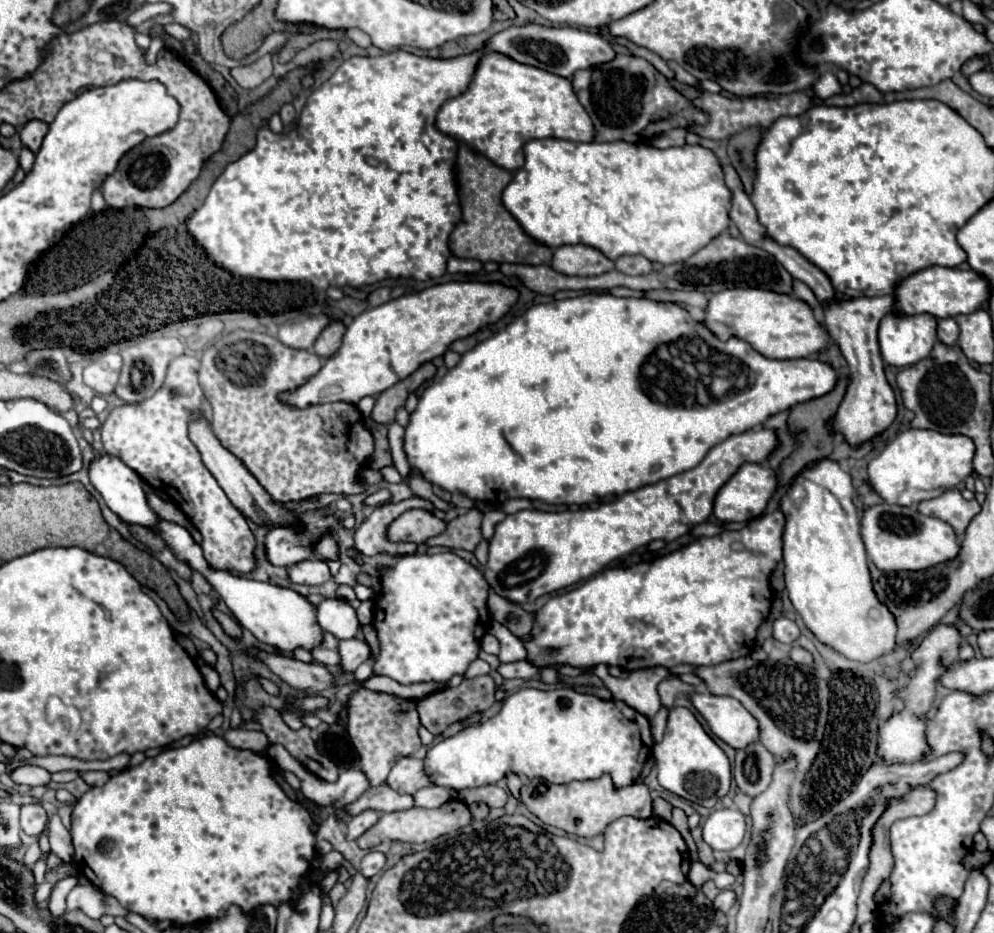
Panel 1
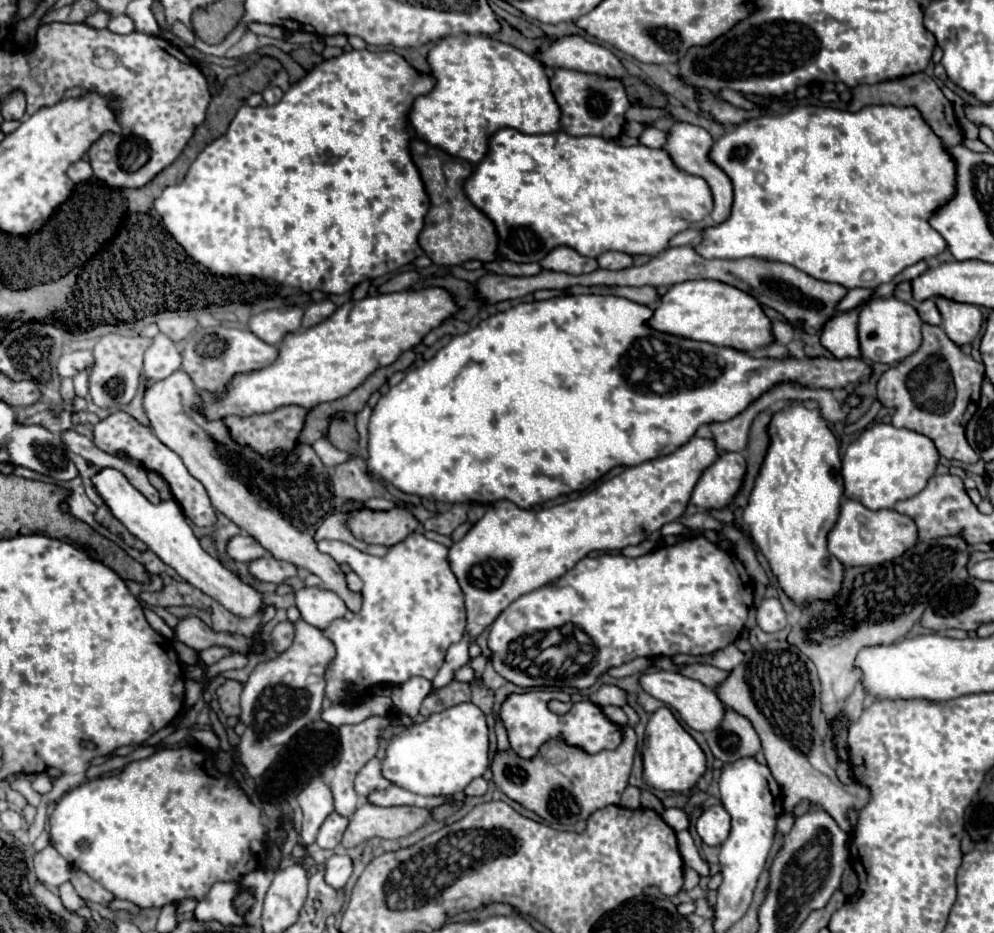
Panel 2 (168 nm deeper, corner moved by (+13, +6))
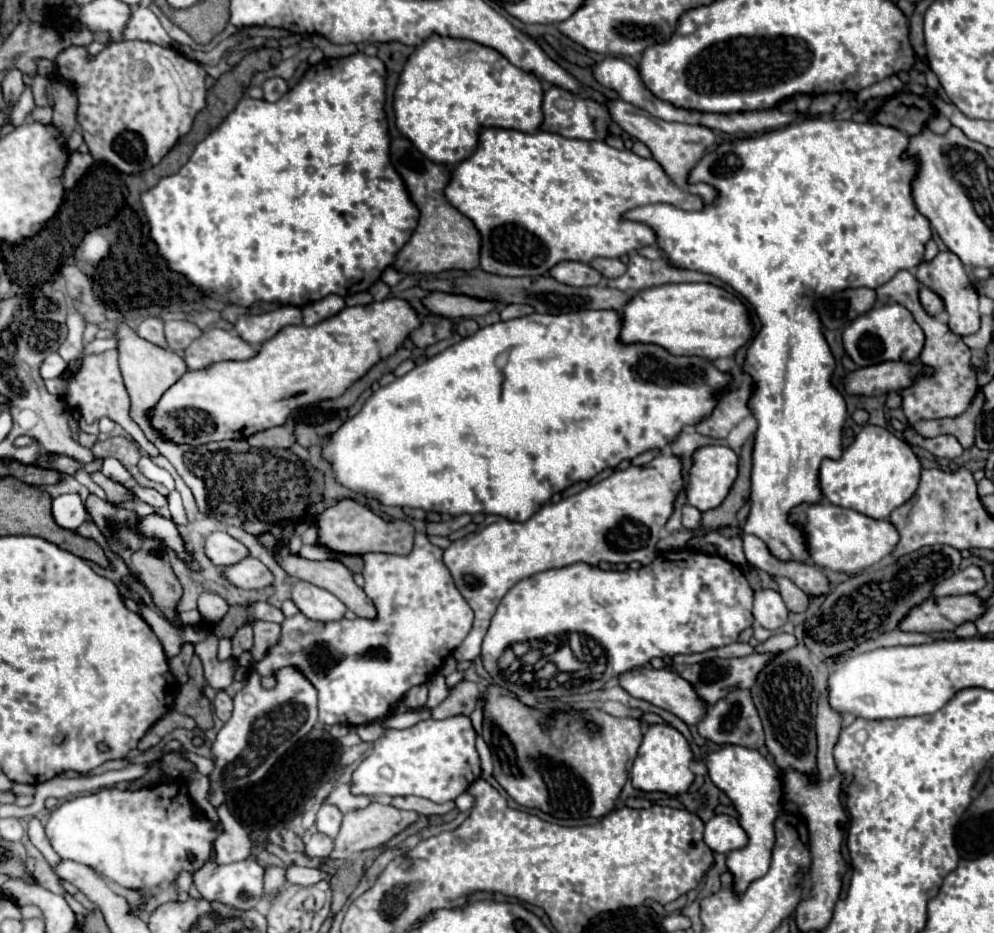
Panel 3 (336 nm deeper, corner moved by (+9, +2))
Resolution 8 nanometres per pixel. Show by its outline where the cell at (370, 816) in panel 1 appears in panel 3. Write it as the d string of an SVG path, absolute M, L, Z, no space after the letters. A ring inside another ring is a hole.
M312 834L306 840L304 854L306 858L326 858L332 852L332 838L324 838L324 834Z

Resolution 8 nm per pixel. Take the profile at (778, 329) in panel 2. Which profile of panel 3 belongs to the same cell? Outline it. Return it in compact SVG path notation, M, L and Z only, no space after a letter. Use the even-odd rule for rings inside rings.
M808 118L808 120L800 120L796 124L790 124L786 128L780 128L780 130L764 132L760 136L750 136L750 138L738 140L734 144L724 144L716 152L706 154L690 170L688 184L706 182L712 188L716 188L718 196L716 196L714 204L706 204L700 212L678 210L670 204L648 204L648 206L638 206L634 210L628 210L622 216L624 220L634 220L634 222L646 224L648 228L654 230L656 244L664 252L670 266L682 268L682 270L700 270L704 274L712 274L712 276L720 278L722 282L730 284L742 298L746 298L748 304L756 310L756 316L760 320L760 330L752 338L746 358L744 358L744 366L742 366L742 370L748 372L752 376L752 380L756 382L752 396L748 400L748 408L758 422L758 430L754 436L754 450L752 450L752 508L750 508L744 532L754 534L754 536L762 538L764 542L768 542L768 550L772 550L772 554L776 554L776 558L796 558L800 562L808 562L808 558L804 558L804 542L800 542L800 534L796 534L796 530L792 530L792 526L788 526L788 522L784 522L784 514L788 514L788 510L792 510L792 506L796 506L796 502L820 502L822 500L820 490L816 490L816 470L820 468L820 462L824 458L840 458L840 454L842 454L840 440L842 440L842 428L846 422L846 402L832 384L832 374L834 374L836 364L834 364L834 356L828 348L828 342L822 334L822 322L814 308L814 302L820 298L824 300L824 298L828 298L836 292L848 290L848 288L860 288L860 286L878 288L884 282L888 282L898 270L916 268L924 256L924 244L932 236L928 220L916 210L916 206L912 202L910 182L912 182L912 174L916 172L916 160L914 158L902 160L902 152L906 150L906 146L908 146L908 136L904 136L896 128L888 128L888 126L880 126L880 124L858 124L852 120Z

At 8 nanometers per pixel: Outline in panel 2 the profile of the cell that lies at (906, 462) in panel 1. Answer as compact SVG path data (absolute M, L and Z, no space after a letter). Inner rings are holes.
M876 424L848 446L842 460L842 478L846 498L858 500L870 510L894 508L898 500L912 498L934 476L940 462L936 444L914 430L896 428L892 424Z

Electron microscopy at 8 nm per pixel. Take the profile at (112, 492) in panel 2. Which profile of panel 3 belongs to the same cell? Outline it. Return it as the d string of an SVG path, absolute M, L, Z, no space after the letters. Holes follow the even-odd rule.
M150 514L150 516L144 516L142 522L138 524L140 532L144 536L150 536L150 538L160 538L164 542L164 546L170 546L174 552L178 552L182 558L188 560L190 568L196 568L198 570L198 564L192 562L192 556L184 552L184 542L182 542L182 536L178 534L178 528L172 520L168 518L162 518L158 514Z

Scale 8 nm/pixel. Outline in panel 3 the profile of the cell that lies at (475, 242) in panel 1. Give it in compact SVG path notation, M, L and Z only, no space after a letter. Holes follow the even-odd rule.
M400 136L390 142L390 162L394 170L404 180L404 186L410 194L410 200L418 208L418 226L412 232L412 238L402 246L392 262L402 274L438 274L444 270L474 270L480 264L480 234L474 228L472 220L462 216L452 208L444 196L444 186L448 184L450 170L442 164L434 164L424 154L420 154L408 138Z

